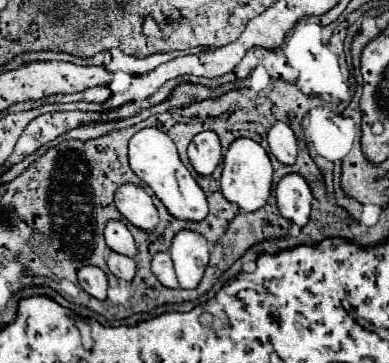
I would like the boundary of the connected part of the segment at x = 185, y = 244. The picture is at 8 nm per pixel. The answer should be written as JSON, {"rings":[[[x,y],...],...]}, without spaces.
{"rings":[[[178,231],[170,247],[170,257],[180,287],[196,289],[208,267],[210,243],[196,231]]]}

